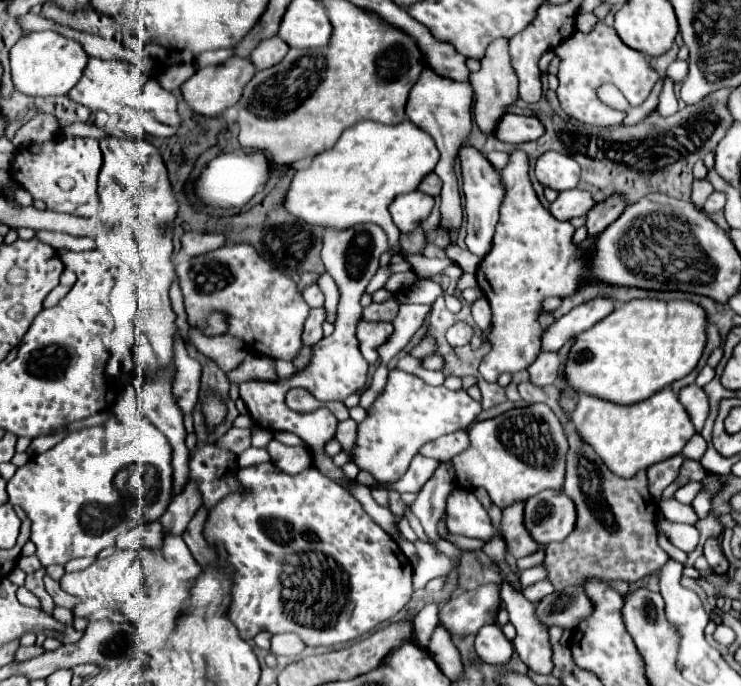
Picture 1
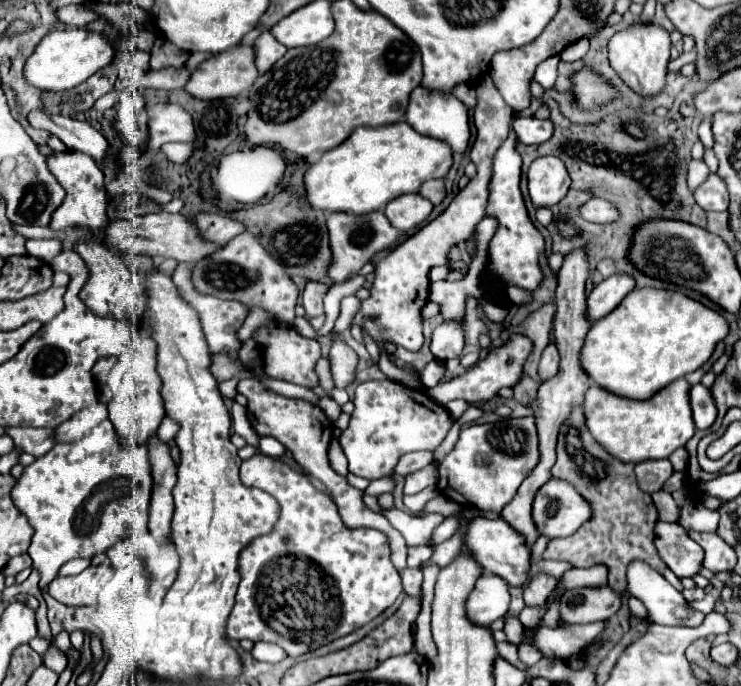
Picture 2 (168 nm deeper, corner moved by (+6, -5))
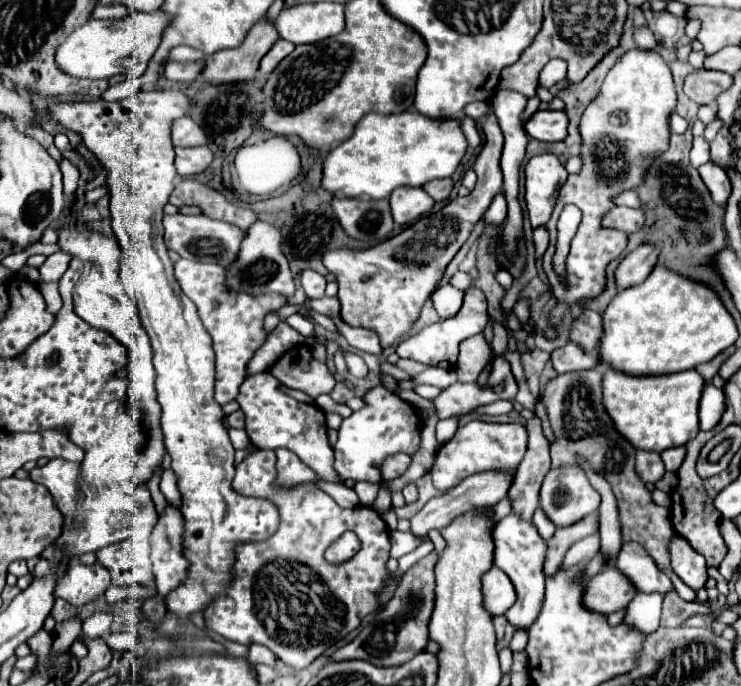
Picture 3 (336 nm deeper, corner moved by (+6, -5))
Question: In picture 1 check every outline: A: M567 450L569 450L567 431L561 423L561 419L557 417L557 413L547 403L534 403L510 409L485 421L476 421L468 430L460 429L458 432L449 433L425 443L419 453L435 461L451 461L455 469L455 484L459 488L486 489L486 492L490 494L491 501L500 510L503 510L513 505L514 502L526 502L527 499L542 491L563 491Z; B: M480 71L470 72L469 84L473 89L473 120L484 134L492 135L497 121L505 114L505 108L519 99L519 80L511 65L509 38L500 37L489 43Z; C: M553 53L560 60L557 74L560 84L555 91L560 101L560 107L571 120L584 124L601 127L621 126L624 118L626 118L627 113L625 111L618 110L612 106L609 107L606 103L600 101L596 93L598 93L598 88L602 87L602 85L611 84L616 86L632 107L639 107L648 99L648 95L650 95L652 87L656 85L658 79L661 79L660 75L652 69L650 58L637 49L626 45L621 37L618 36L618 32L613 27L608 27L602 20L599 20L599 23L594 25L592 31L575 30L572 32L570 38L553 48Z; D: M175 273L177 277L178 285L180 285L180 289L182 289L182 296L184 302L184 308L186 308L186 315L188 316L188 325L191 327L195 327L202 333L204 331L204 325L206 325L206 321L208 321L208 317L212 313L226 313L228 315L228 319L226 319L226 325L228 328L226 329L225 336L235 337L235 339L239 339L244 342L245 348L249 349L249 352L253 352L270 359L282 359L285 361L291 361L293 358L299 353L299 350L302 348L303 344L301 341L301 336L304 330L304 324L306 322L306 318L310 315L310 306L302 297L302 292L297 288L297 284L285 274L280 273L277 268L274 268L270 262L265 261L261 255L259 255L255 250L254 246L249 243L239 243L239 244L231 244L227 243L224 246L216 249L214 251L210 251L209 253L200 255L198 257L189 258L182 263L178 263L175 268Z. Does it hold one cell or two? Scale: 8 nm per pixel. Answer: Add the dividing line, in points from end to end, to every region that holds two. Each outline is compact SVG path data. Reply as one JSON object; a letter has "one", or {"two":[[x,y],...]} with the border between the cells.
{"A":{"two":[[468,430],[468,446],[450,460]]},"B":"one","C":"one","D":"one"}

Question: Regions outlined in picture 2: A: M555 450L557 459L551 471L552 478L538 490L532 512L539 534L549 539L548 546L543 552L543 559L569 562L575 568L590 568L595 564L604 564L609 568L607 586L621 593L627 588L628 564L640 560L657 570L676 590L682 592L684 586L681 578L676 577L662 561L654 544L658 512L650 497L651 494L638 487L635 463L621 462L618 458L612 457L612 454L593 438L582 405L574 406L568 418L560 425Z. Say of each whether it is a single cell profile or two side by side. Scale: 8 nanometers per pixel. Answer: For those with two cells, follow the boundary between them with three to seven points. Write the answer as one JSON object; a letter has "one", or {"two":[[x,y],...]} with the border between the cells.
{"A":{"two":[[552,477],[560,477],[569,481],[588,502],[590,515],[570,535],[549,539]]}}

